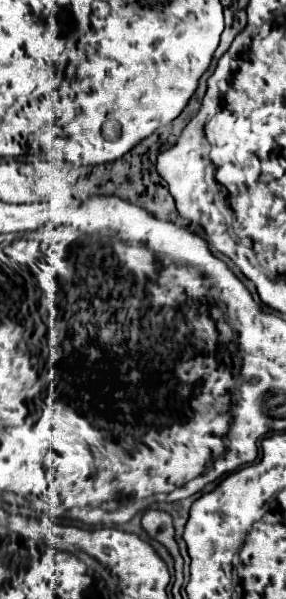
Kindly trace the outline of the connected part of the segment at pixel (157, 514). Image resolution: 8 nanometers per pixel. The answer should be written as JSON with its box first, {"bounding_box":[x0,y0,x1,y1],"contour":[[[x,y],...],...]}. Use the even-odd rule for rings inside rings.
{"bounding_box":[142,509,182,577],"contour":[[[148,509],[142,515],[142,527],[146,529],[146,533],[160,541],[162,545],[166,545],[174,557],[174,567],[176,567],[176,577],[182,577],[182,555],[178,549],[178,543],[174,539],[174,523],[172,517],[166,511],[160,509]]]}

